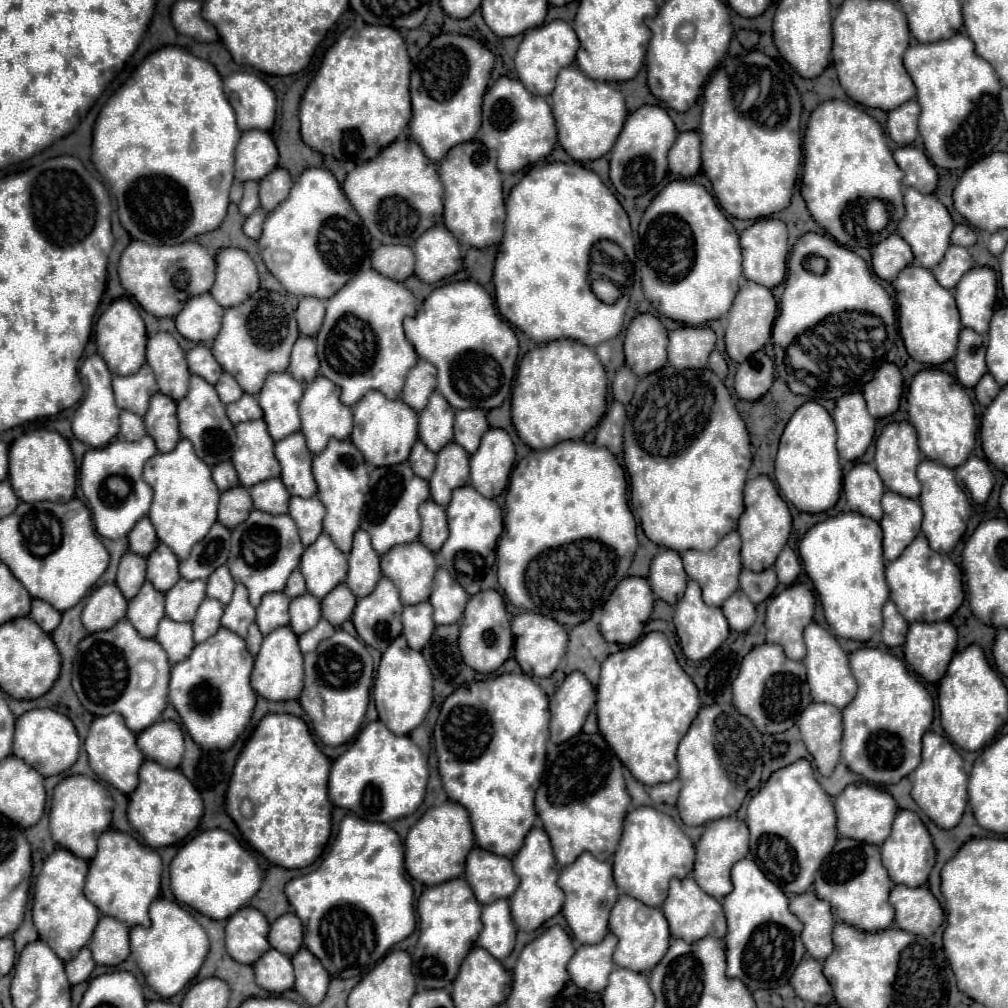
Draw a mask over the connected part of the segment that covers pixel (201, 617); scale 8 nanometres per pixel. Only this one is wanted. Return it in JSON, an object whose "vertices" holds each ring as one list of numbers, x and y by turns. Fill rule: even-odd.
{"vertices":[[205,599,199,609,197,615,193,619,193,637,195,643,203,643,207,641,207,637,211,637,219,627,221,627,221,615,223,615,223,605,215,599]]}

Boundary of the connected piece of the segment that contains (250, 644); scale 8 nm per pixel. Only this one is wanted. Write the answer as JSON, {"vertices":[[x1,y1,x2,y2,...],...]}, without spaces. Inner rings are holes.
{"vertices":[[251,625,251,629,249,629,249,635,247,635,247,639,245,639,245,643,247,643,247,649,249,649,249,653,251,653,251,655,257,655,257,653,259,653,261,641,263,641,263,635,261,635,259,627,257,627,257,625]]}

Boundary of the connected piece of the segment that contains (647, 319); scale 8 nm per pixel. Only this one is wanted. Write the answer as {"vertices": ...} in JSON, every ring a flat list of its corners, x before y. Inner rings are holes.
{"vertices":[[651,313,633,317,625,331,625,363,639,377,661,369,667,363,667,331]]}

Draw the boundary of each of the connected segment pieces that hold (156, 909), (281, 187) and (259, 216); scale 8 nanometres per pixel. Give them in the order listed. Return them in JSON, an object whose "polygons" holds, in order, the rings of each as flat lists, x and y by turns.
{"polygons":[[[163,897,155,899,149,909,151,927,131,927,131,957,143,971,149,987,155,989,163,999,177,995,201,969,203,959,209,951,205,929,193,919,189,911]],[[277,167,273,169,263,181,259,181,259,197,261,197,261,207,265,211,273,211,281,201,287,199,291,189,291,177,285,169]],[[259,207,251,217,245,219,245,223,243,223,243,231,245,231,247,237,251,237,251,239,259,239,259,235,261,235,261,225,263,225,263,221,265,221,265,215,267,215,267,213]]]}

